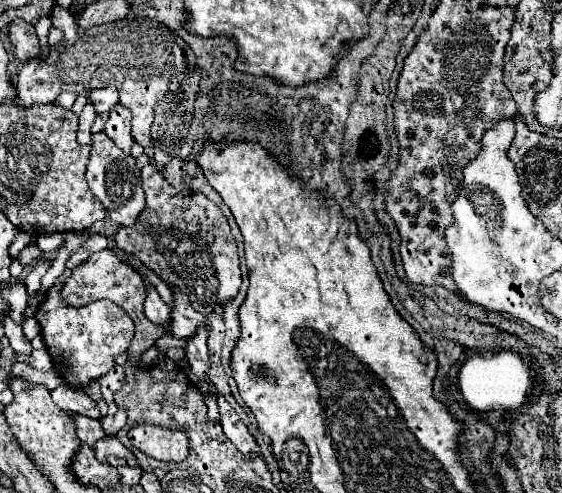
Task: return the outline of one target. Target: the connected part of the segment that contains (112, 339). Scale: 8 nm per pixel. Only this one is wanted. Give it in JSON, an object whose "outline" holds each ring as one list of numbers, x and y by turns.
{"outline":[[79,249,66,262,66,269,50,287,46,299,36,309,36,321,42,329,42,337,46,343,46,351,52,357,52,365,58,369,62,379,72,387,86,387,98,377,102,377,108,369,114,367,114,357,124,353,130,347,134,337,134,323,128,313,112,301,94,301,84,307,68,307,60,291,64,281,71,275,74,267,81,265,89,258,86,249]]}

